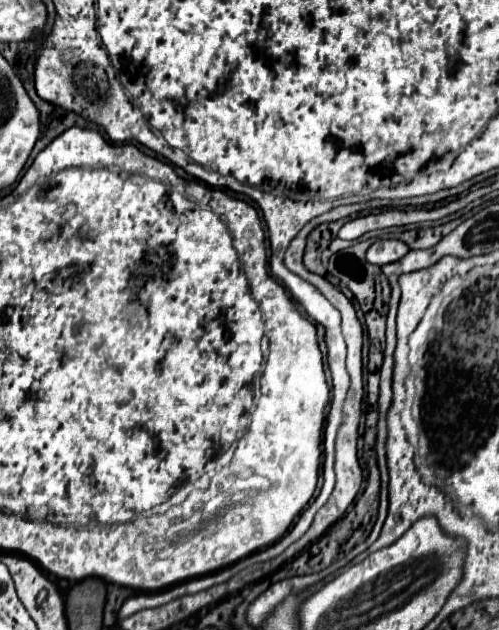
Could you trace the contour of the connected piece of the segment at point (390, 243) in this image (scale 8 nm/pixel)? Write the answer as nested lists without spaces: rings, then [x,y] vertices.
[[[383,239],[383,241],[375,241],[369,251],[367,251],[367,261],[381,267],[387,263],[395,263],[397,259],[405,257],[409,253],[409,247],[399,241],[399,239]]]

